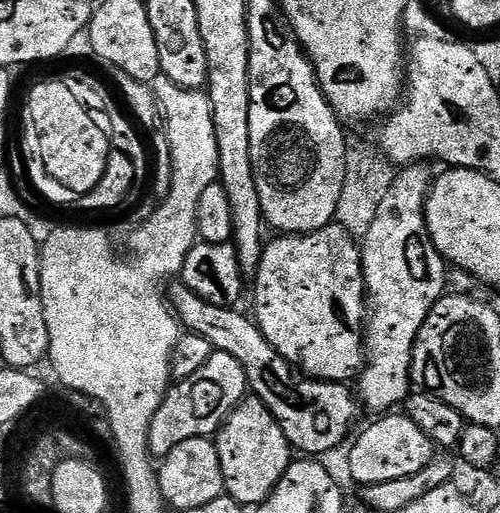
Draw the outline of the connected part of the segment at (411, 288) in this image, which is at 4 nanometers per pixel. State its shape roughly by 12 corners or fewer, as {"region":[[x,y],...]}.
{"region":[[396,173],[361,244],[362,405],[412,393],[419,333],[449,290],[427,230],[433,175]]}

